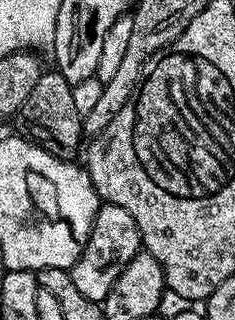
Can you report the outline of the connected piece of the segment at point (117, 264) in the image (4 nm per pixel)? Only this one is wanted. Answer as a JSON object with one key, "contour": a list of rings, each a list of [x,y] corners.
{"contour":[[[102,203],[95,214],[87,246],[83,246],[83,254],[79,254],[79,258],[69,269],[71,282],[75,282],[77,289],[91,298],[91,302],[101,304],[111,292],[111,286],[115,286],[115,278],[119,278],[127,262],[131,262],[131,258],[135,258],[135,254],[140,251],[141,235],[139,226],[135,226],[135,218],[131,218],[131,214],[123,210],[123,206]]]}

